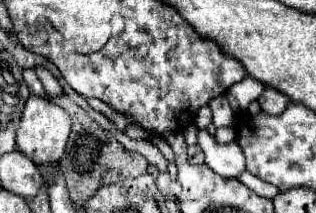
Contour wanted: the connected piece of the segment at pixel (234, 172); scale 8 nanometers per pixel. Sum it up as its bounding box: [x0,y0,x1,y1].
[197,130,245,178]

